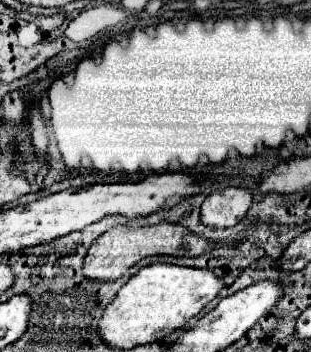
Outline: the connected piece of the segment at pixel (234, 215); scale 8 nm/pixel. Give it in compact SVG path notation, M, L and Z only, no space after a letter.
M225 188L205 198L201 206L201 224L213 228L231 228L239 224L251 206L251 194L243 188Z

